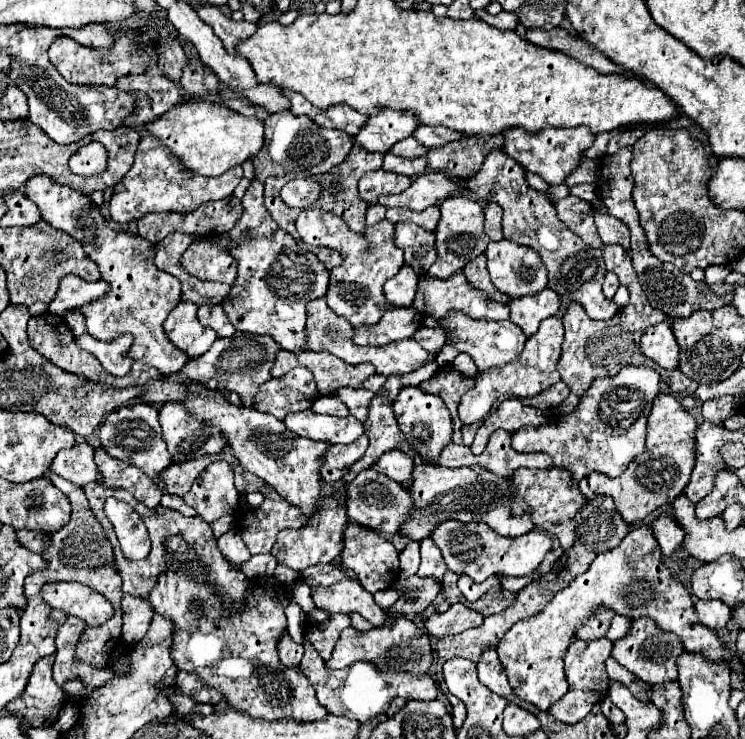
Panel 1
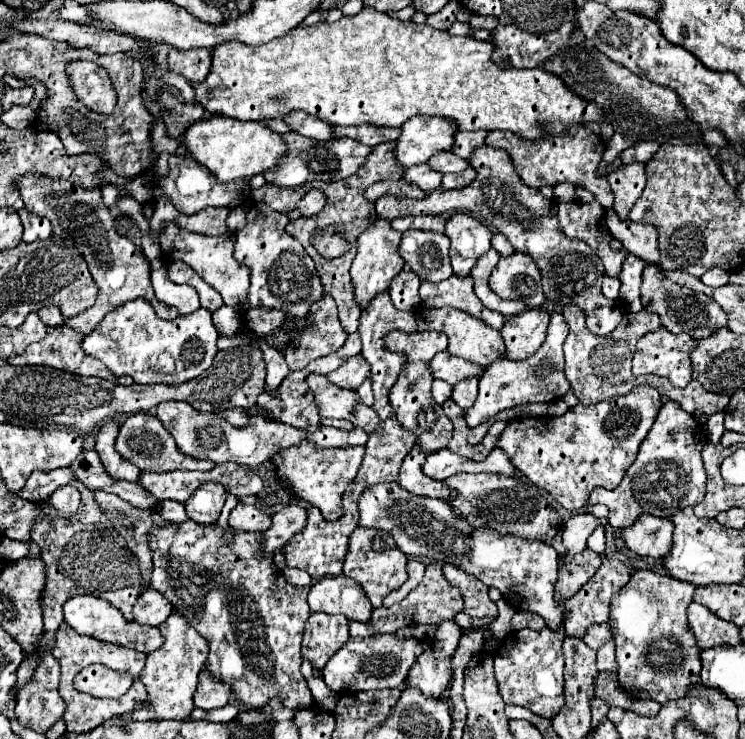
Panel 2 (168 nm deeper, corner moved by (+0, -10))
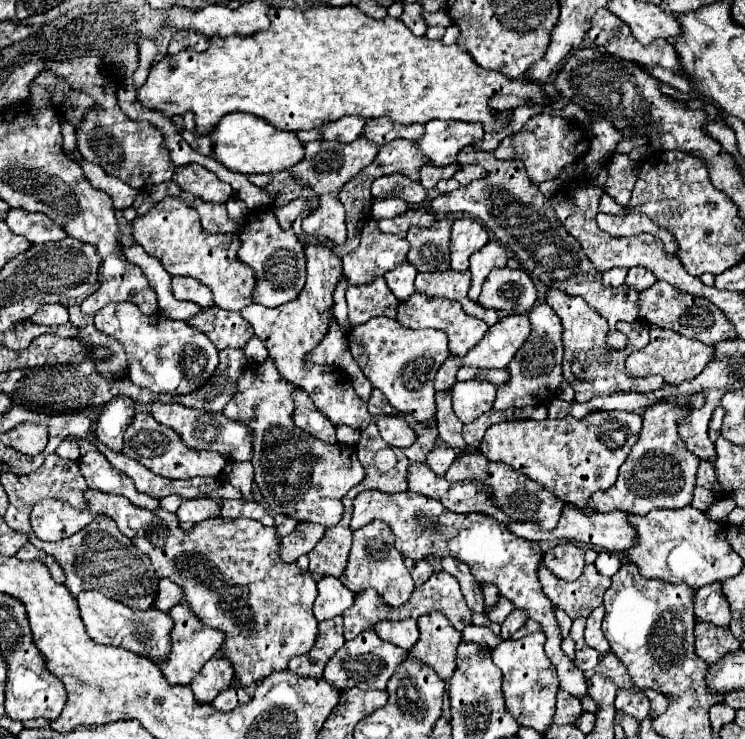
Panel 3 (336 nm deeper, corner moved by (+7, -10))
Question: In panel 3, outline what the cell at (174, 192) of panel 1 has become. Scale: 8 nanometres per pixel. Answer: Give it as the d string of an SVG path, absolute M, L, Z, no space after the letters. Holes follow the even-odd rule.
M200 164L178 166L172 180L178 182L182 190L200 196L204 202L228 202L234 194L230 184L222 182L214 172L206 170Z

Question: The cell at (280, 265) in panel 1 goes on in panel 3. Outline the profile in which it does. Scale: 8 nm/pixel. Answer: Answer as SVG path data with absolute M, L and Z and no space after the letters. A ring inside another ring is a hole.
M260 208L248 214L246 230L240 234L242 246L238 258L254 268L258 284L254 290L254 302L264 306L280 306L288 300L296 300L306 282L306 256L304 246L292 230L280 230L276 216L270 208Z

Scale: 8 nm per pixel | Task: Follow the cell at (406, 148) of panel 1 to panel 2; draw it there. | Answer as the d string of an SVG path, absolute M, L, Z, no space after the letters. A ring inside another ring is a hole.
M437 152L433 154L429 160L427 160L427 166L431 170L437 170L437 172L459 172L459 170L465 170L467 168L467 160L463 158L455 158L455 154L451 152Z

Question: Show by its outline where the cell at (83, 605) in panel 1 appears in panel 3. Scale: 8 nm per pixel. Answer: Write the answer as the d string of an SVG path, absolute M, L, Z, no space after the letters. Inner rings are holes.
M98 590L80 592L78 594L78 606L82 612L86 632L94 642L120 646L120 648L130 650L142 658L152 660L152 662L164 662L168 658L170 648L172 648L172 640L170 640L172 618L168 616L168 612L162 612L156 608L132 610L126 604L118 602L116 598L104 596Z

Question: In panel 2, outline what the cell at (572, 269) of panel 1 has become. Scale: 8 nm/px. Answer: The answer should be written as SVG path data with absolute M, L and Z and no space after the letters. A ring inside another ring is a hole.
M481 146L475 152L475 156L469 158L469 162L475 162L475 168L479 170L471 186L461 190L437 188L421 200L379 198L375 202L377 216L385 220L393 220L399 216L423 216L423 214L445 214L445 212L475 214L485 224L491 224L491 228L505 234L517 252L525 252L537 262L543 276L543 292L551 302L559 306L569 306L569 304L579 306L585 312L587 328L597 336L605 336L611 330L615 330L623 318L623 310L617 300L609 302L601 294L601 280L605 276L603 264L599 256L585 242L571 240L559 230L557 202L543 198L539 190L523 184L523 180L517 176L513 168L509 154L499 148Z

